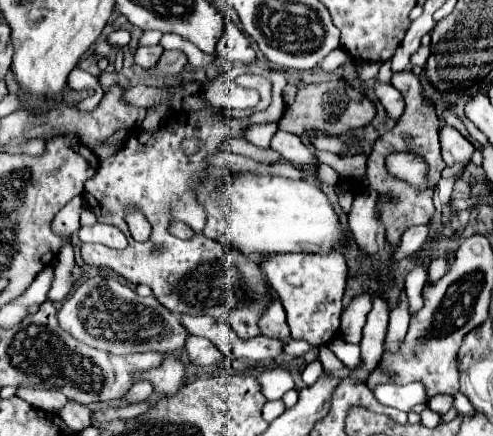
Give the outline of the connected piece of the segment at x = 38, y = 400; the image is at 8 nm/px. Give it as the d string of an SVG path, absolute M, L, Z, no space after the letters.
M17 389L17 395L21 399L25 399L29 405L45 409L45 411L53 411L53 409L61 409L67 403L67 397L59 391L45 391L45 389Z

